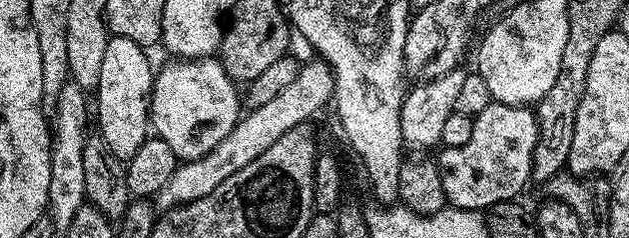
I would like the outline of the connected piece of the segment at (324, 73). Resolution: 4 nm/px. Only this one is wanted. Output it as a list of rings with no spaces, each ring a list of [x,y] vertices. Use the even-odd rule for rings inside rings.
[[[324,59],[316,60],[306,60],[299,75],[295,75],[294,82],[279,95],[275,95],[275,99],[263,103],[263,107],[258,109],[249,109],[233,128],[231,135],[224,137],[211,152],[194,161],[178,164],[171,179],[167,179],[167,187],[163,187],[157,194],[156,204],[168,211],[174,207],[190,205],[192,201],[203,199],[203,195],[211,195],[211,191],[215,191],[223,179],[235,175],[235,171],[243,171],[247,163],[259,159],[259,155],[263,155],[271,143],[283,139],[287,131],[302,128],[309,123],[305,121],[311,120],[325,104],[333,101],[333,73]]]

